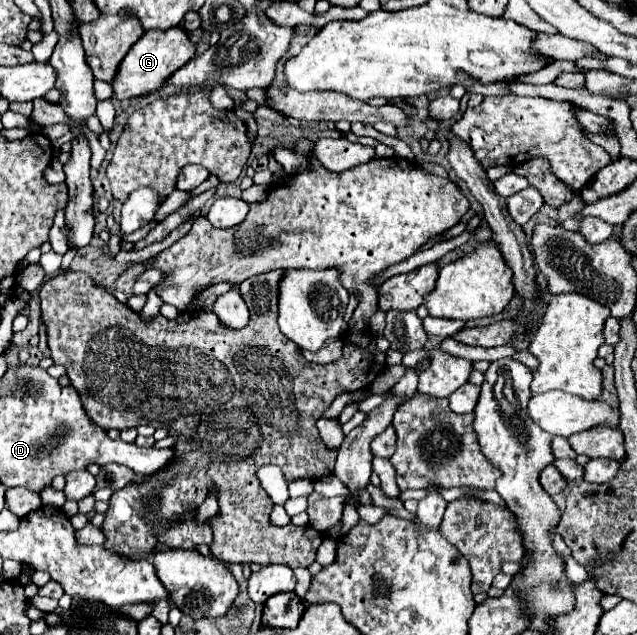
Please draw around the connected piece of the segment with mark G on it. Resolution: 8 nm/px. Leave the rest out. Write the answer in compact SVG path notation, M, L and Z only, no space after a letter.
M175 26L171 30L149 30L145 32L127 52L125 60L121 62L121 68L117 72L117 78L113 80L113 90L119 100L141 96L149 90L157 90L163 86L163 82L179 70L185 62L189 62L195 54L195 42L191 42L189 34L181 30L181 26Z

